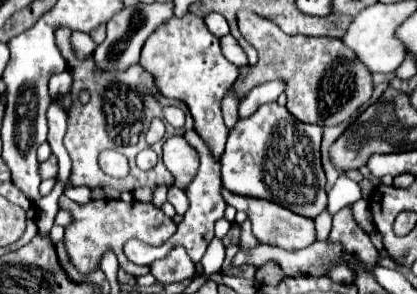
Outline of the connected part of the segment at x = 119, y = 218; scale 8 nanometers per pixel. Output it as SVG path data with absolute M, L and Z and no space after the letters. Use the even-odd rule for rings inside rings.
M61 196L59 206L71 210L75 222L71 226L65 228L65 244L67 244L67 252L73 260L73 264L79 268L79 272L89 274L91 270L95 270L99 266L99 260L103 256L103 252L111 246L113 252L119 258L119 266L133 274L133 276L145 276L149 272L149 266L137 266L133 262L127 260L127 256L123 254L123 244L129 238L137 238L151 244L151 246L159 246L163 242L167 242L167 238L177 230L177 226L173 224L171 218L167 218L161 208L153 206L153 204L143 204L143 202L123 202L123 200L91 200L85 206L79 206L75 202L71 202L69 198Z

